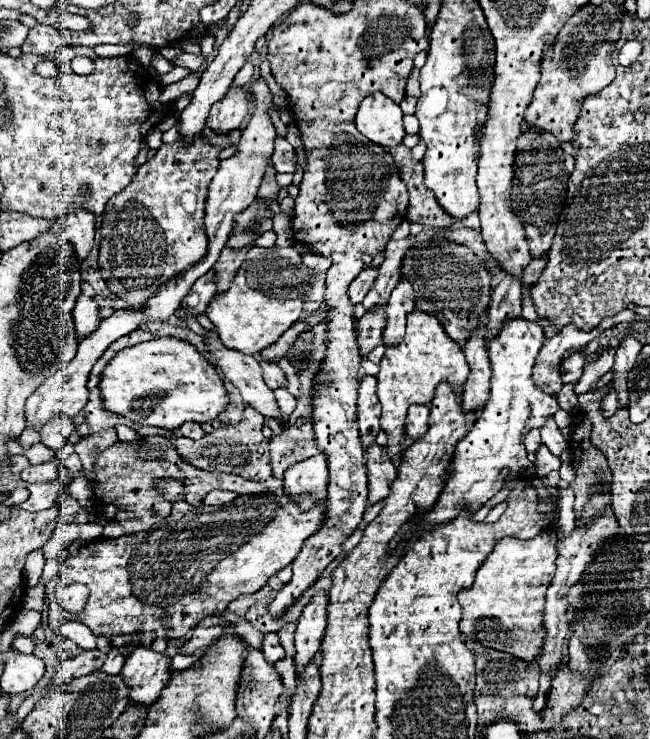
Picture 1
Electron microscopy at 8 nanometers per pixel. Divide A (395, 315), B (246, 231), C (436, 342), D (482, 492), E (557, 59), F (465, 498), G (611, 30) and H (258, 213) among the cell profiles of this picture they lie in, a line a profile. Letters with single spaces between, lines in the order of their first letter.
A
B H
C
D F
E G

